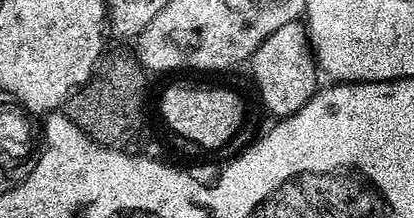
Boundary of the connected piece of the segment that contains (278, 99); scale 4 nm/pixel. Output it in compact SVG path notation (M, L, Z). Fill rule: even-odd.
M298 20L291 24L283 24L276 32L271 32L259 48L255 48L247 69L253 73L253 82L257 85L257 94L261 102L274 114L274 119L289 118L303 104L312 100L319 89L319 67L311 49L309 32L304 21Z

